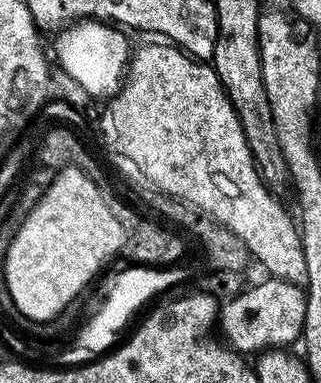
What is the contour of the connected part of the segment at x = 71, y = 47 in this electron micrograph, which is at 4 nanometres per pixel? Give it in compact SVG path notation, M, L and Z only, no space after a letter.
M77 20L57 34L56 57L63 71L92 97L111 99L123 86L132 44L121 28L103 20Z

